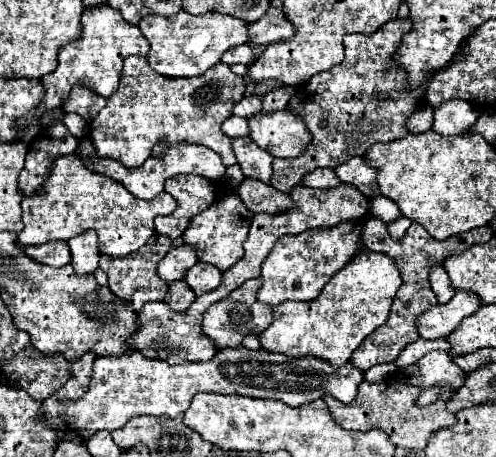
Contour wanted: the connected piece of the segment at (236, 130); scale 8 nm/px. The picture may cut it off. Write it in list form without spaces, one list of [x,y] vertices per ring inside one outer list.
[[[230,117],[226,119],[226,123],[222,123],[222,131],[230,137],[244,137],[244,135],[250,135],[250,129],[248,129],[248,121],[244,117]]]

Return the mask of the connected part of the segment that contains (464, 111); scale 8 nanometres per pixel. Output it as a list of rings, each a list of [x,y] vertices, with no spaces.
[[[446,101],[442,109],[434,109],[434,123],[432,129],[440,135],[454,135],[454,133],[466,133],[478,119],[478,107],[466,103],[466,101]]]

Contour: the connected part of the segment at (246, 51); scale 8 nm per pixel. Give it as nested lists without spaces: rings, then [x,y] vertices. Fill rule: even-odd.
[[[244,43],[244,45],[238,45],[238,47],[232,47],[230,51],[226,51],[224,55],[222,55],[222,63],[226,63],[226,65],[234,65],[234,63],[242,63],[242,65],[252,65],[254,63],[254,49],[248,45],[248,43]]]

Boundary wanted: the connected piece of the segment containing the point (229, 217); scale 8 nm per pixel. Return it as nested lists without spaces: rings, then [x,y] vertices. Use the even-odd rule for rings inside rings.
[[[230,193],[230,195],[220,195],[216,199],[216,203],[212,203],[206,211],[202,211],[200,215],[196,215],[190,221],[190,227],[184,233],[184,243],[194,245],[198,251],[198,257],[204,263],[210,263],[214,267],[218,267],[220,271],[228,271],[230,267],[234,267],[242,255],[242,243],[248,235],[248,227],[250,227],[250,219],[252,219],[252,211],[248,211],[242,203],[242,199],[238,199],[238,193]]]

